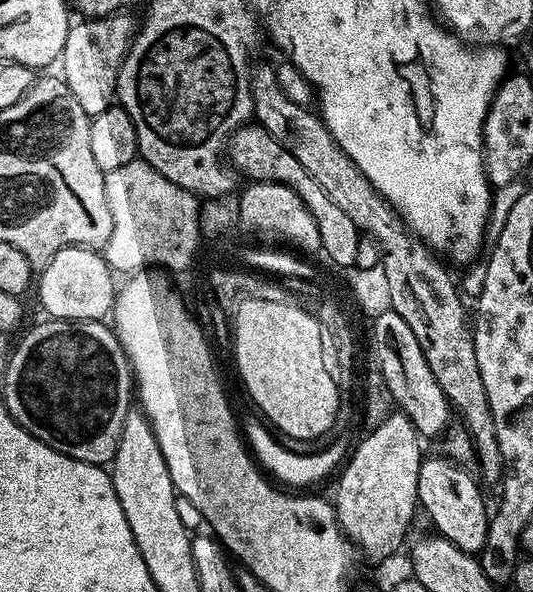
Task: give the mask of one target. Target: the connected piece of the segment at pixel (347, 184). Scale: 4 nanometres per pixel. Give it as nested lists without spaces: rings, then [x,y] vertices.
[[[271,66],[262,68],[257,75],[255,72],[252,79],[252,110],[255,122],[265,127],[287,151],[294,153],[302,169],[306,169],[306,173],[310,173],[310,177],[322,185],[330,201],[334,201],[334,205],[338,205],[338,209],[342,209],[342,213],[354,221],[361,233],[376,243],[390,288],[390,307],[410,325],[442,392],[455,410],[460,410],[464,418],[463,426],[472,437],[475,458],[480,458],[480,467],[484,470],[483,482],[499,484],[505,461],[498,445],[490,401],[482,385],[470,319],[464,316],[464,303],[456,292],[451,273],[436,260],[439,258],[432,248],[408,230],[408,224],[399,213],[378,194],[374,185],[370,185],[358,165],[354,165],[352,158],[336,144],[319,114],[290,101],[290,97],[282,93]]]

